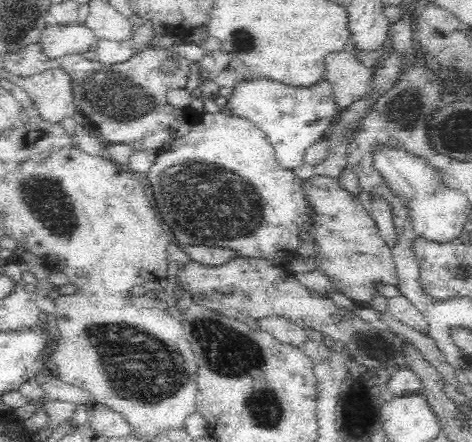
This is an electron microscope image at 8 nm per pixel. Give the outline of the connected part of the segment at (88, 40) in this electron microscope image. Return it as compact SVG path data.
M77 22L69 24L63 31L58 29L56 24L47 24L40 41L43 54L49 58L59 58L73 53L92 55L99 43L86 25Z

